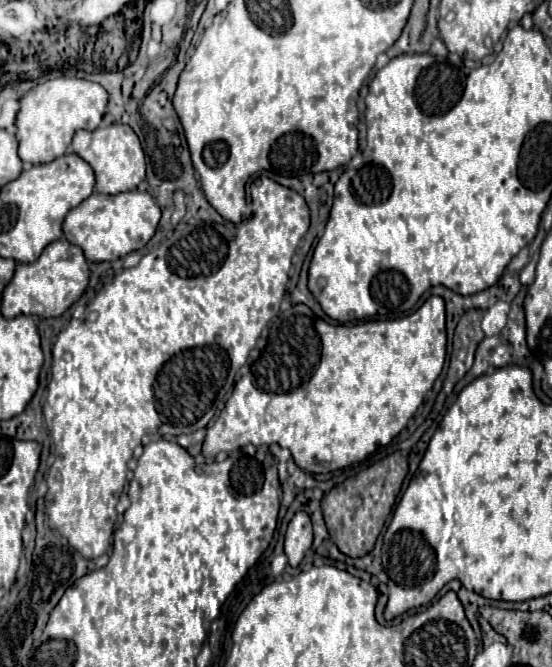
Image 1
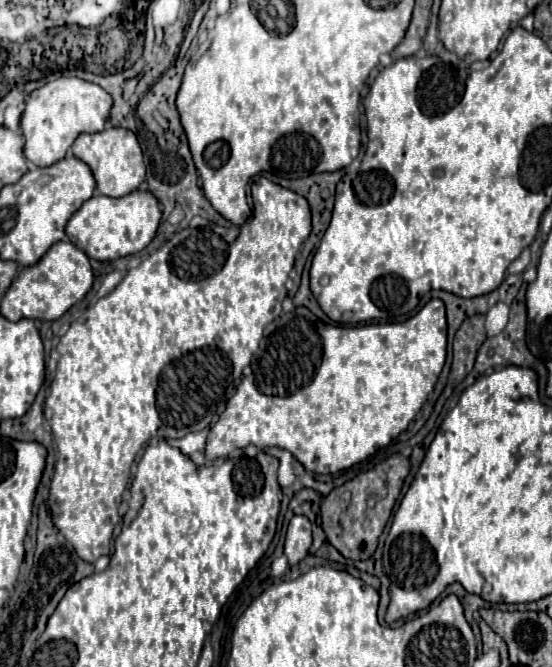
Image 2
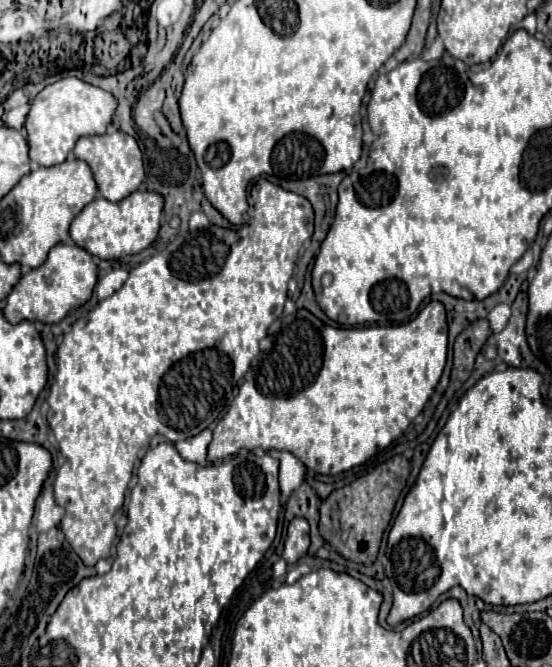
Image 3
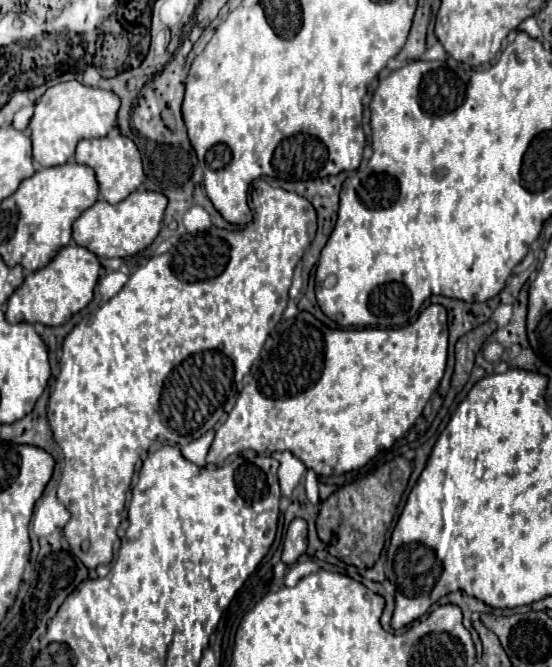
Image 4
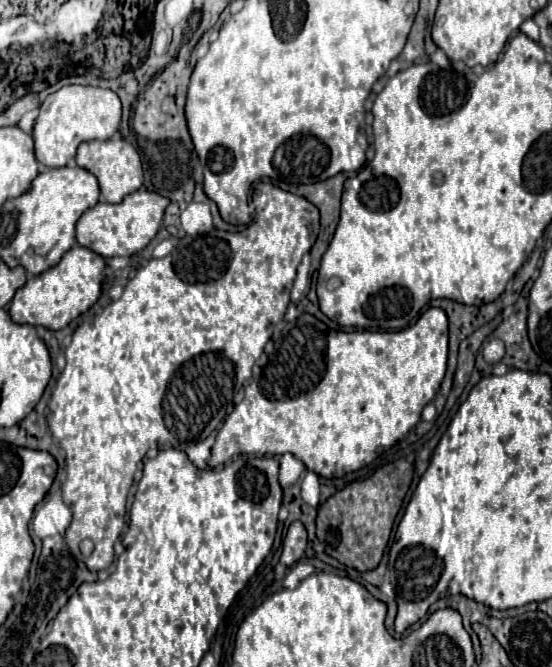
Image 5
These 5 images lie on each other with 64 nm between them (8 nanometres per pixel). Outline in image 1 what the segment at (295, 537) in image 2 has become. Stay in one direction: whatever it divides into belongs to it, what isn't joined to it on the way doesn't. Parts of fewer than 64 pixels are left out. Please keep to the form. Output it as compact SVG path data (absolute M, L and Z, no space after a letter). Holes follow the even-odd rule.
M306 512L294 514L294 518L288 524L286 538L284 538L284 552L288 556L288 562L292 568L300 564L306 550L312 546L312 524L310 516Z

